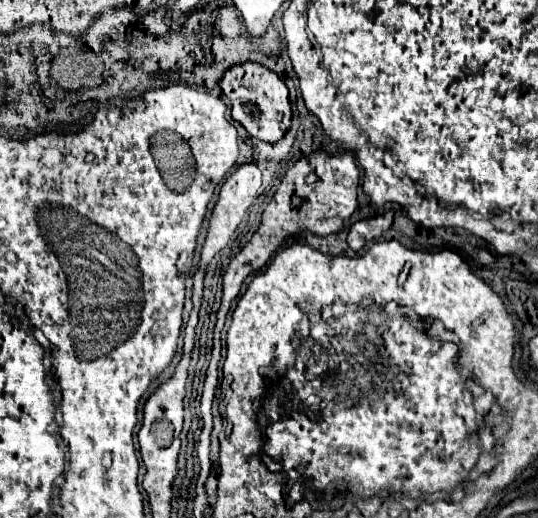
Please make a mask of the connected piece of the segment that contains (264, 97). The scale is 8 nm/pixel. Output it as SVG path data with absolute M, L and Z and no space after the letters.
M245 62L231 66L219 80L221 90L229 96L233 106L233 118L243 124L243 128L263 140L263 142L277 142L291 126L291 104L287 96L287 86L279 80L275 72L269 72L267 66L257 62Z

